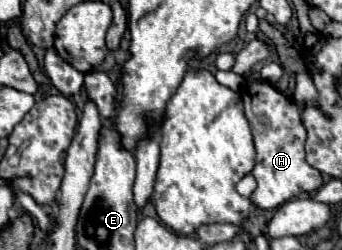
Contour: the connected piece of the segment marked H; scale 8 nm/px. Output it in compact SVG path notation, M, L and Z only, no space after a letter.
M259 80L245 90L243 102L245 102L245 118L249 120L249 126L253 130L253 140L257 150L255 168L251 172L257 180L257 188L251 194L251 202L261 210L273 210L303 192L311 194L319 190L323 182L321 172L309 166L305 160L303 146L307 132L301 122L301 108L265 80Z

